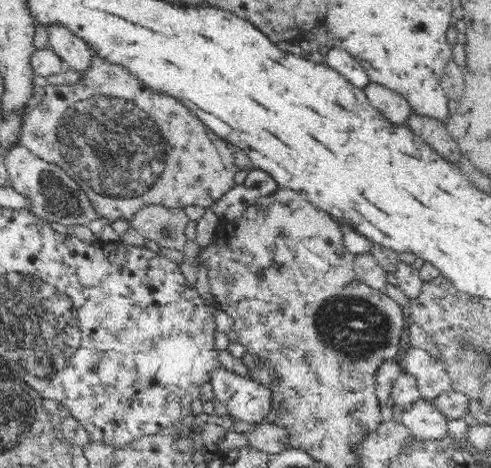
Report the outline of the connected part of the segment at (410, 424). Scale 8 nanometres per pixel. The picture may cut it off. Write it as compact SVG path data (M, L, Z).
M422 398L402 414L402 422L412 436L424 440L447 436L447 425L450 423L429 400Z

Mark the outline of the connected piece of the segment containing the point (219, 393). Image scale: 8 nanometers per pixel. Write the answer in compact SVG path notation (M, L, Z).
M224 367L212 372L210 382L216 399L226 405L230 415L255 425L266 422L265 418L272 407L272 392L267 386L251 377L237 376Z

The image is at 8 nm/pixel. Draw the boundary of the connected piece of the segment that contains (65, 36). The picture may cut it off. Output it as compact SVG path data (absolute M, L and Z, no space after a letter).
M46 24L48 33L48 47L63 60L65 68L76 72L86 70L90 66L90 50L87 49L84 40L76 36L67 26L63 24Z

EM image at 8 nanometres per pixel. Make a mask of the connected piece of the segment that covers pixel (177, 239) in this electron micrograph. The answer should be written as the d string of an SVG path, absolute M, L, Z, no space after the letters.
M145 205L128 220L130 227L135 228L144 238L157 242L161 247L174 248L183 252L186 244L185 230L189 219L184 209L171 209L162 205Z

